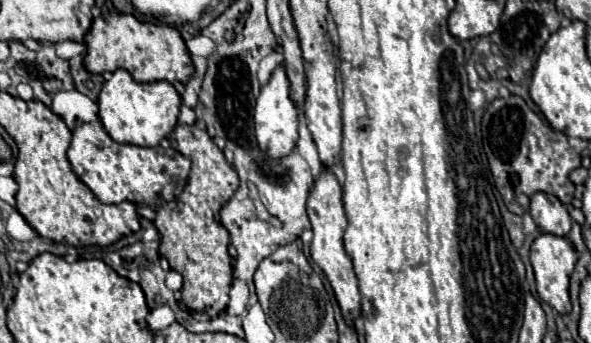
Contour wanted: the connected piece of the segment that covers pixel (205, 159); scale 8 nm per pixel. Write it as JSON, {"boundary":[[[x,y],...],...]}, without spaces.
{"boundary":[[[177,124],[167,140],[177,152],[191,160],[191,174],[183,194],[171,202],[171,208],[157,210],[153,224],[161,238],[159,254],[167,258],[169,266],[183,276],[181,302],[189,310],[205,310],[205,314],[213,318],[227,308],[229,288],[233,282],[231,256],[227,252],[229,232],[219,224],[219,208],[235,194],[239,176],[203,128]]]}

